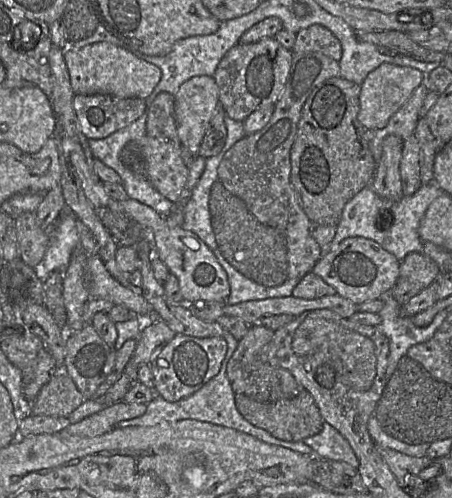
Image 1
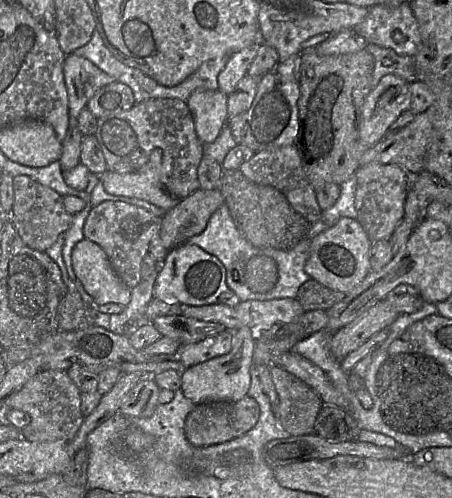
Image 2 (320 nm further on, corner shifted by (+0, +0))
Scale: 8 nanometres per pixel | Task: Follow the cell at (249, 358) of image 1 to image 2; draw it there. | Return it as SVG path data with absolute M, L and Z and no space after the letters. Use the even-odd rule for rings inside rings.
M271 366L270 373L279 398L274 415L281 427L291 436L313 434L323 404L319 395L281 367Z

